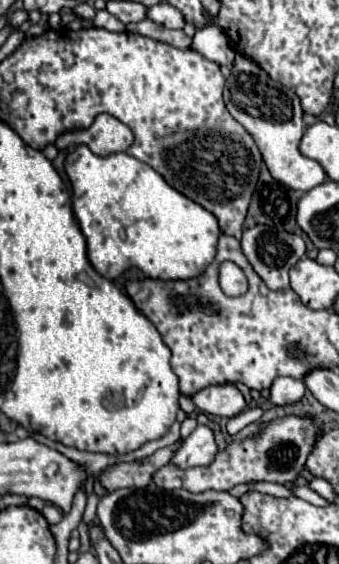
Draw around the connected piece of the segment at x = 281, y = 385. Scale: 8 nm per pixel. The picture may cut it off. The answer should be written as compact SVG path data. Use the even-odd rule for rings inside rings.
M275 378L273 386L271 386L271 402L277 406L285 406L285 404L295 404L301 402L305 396L305 386L301 380L295 378Z

